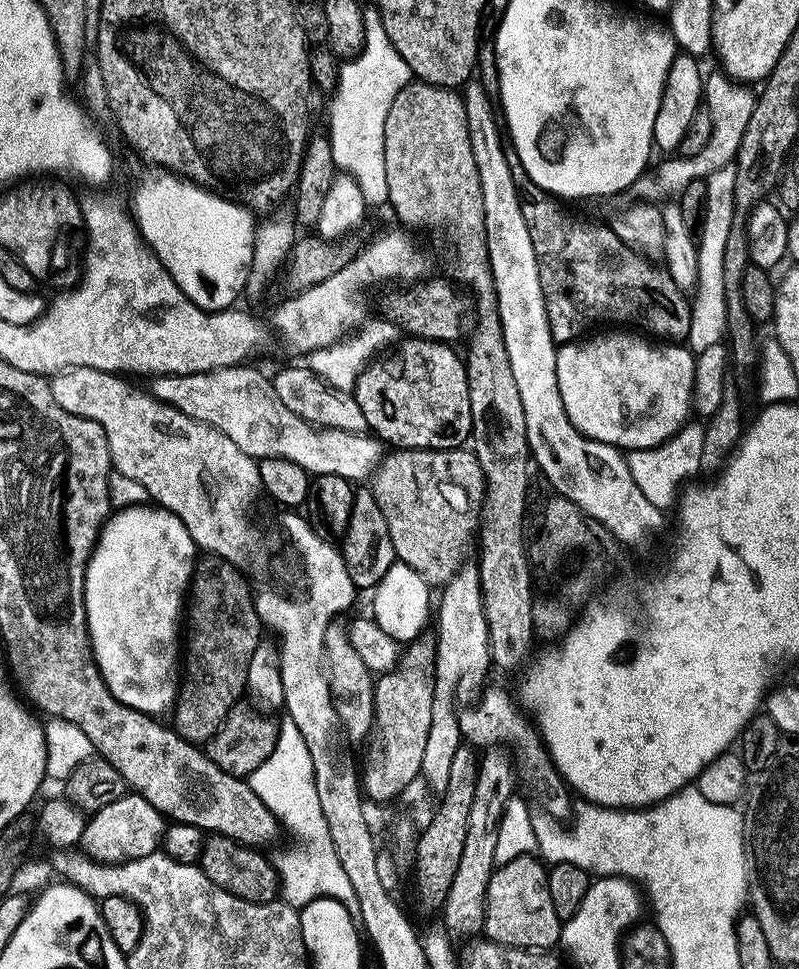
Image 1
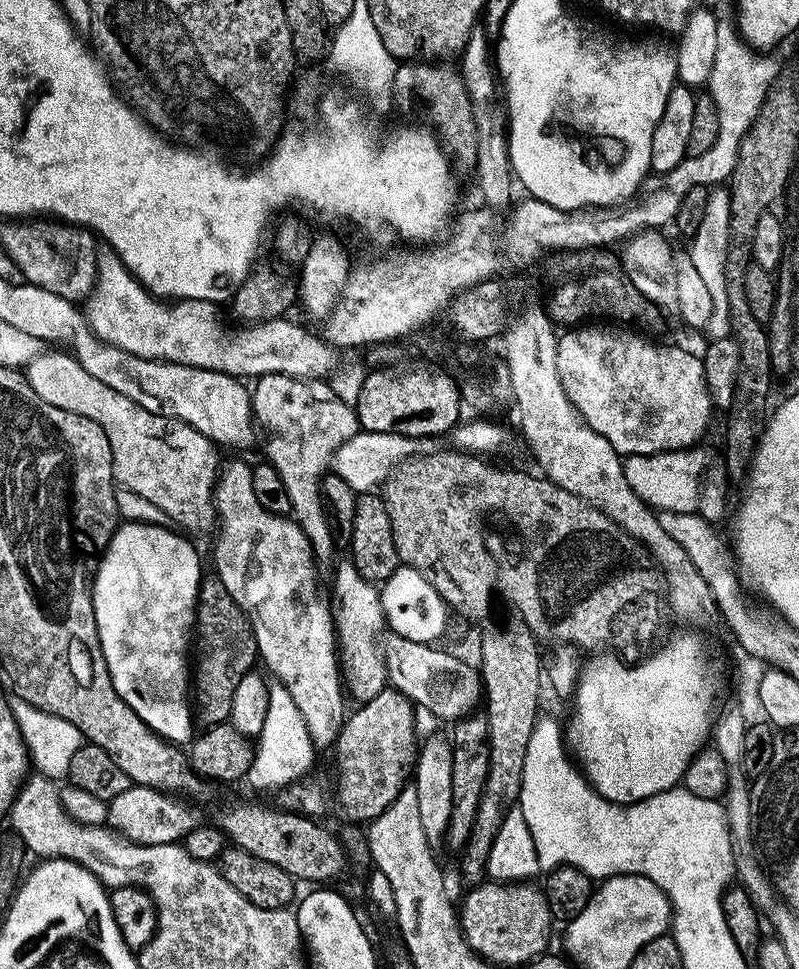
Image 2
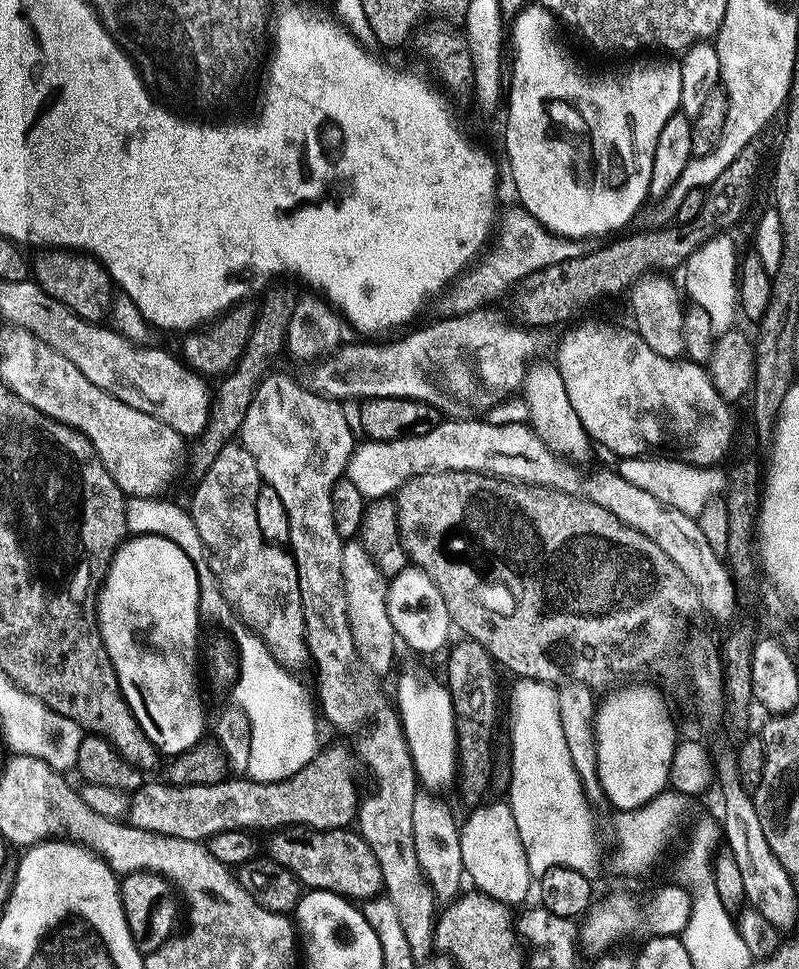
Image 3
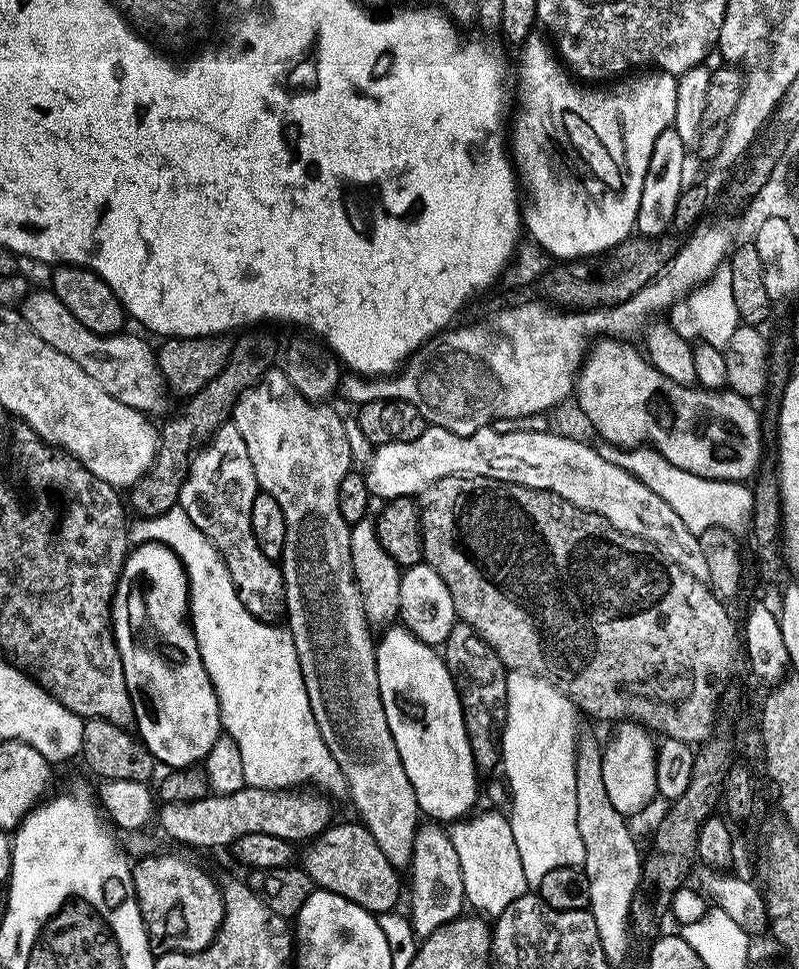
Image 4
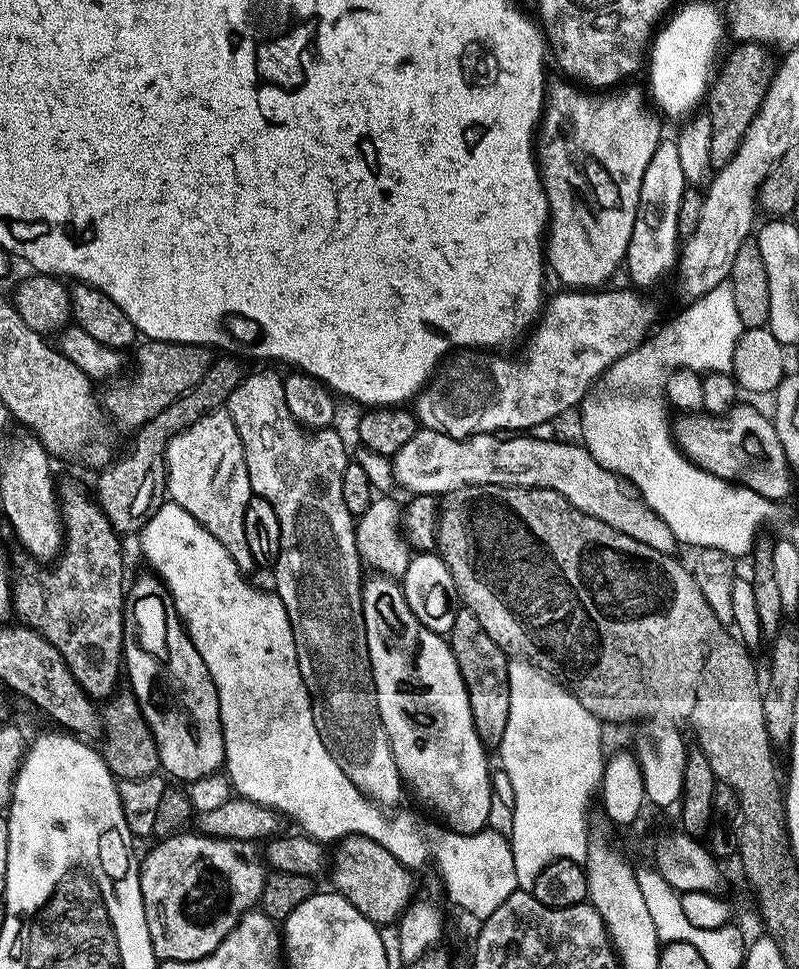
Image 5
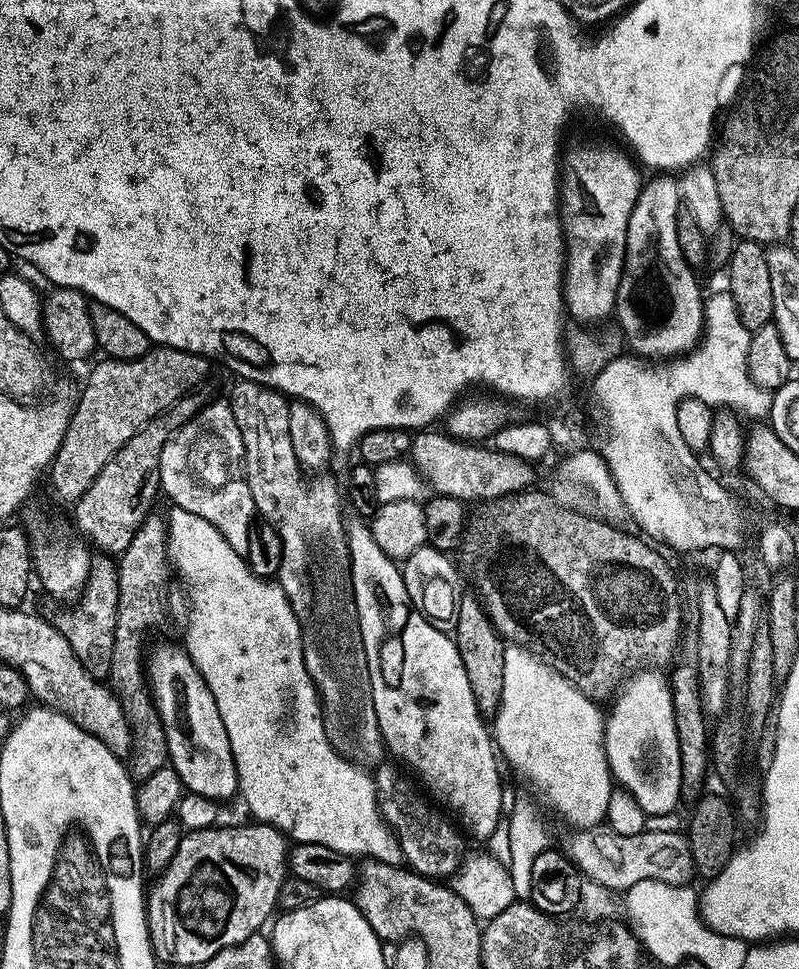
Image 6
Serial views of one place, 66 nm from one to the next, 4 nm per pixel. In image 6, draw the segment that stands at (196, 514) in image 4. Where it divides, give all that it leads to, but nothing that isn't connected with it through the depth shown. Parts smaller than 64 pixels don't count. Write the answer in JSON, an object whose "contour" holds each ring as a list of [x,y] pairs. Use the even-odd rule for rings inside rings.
{"contour":[[[213,399],[192,421],[173,433],[162,450],[160,486],[163,495],[168,495],[176,508],[186,510],[190,514],[198,514],[198,518],[206,518],[206,522],[210,522],[210,526],[221,532],[226,542],[234,546],[234,550],[240,556],[247,557],[250,550],[250,534],[258,513],[246,479],[244,439],[238,423],[235,422],[231,399]]]}

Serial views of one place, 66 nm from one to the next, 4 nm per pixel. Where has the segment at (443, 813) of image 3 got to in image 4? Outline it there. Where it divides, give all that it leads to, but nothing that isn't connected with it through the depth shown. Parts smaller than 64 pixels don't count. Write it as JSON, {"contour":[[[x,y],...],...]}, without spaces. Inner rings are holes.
{"contour":[[[440,826],[421,827],[416,833],[414,850],[412,851],[412,928],[420,938],[432,936],[439,928],[448,928],[451,920],[460,916],[460,911],[466,908],[463,886],[463,866],[459,864],[458,853],[451,844],[449,833]]]}

